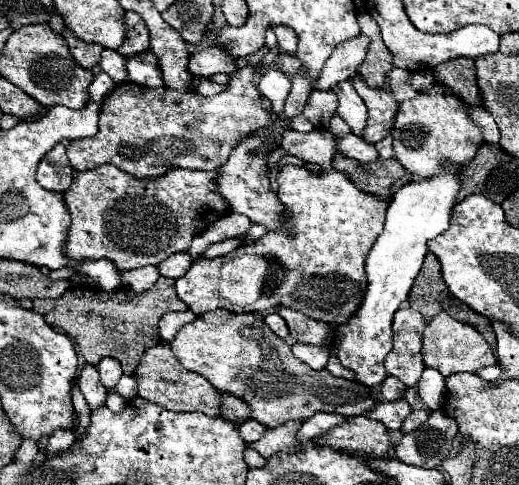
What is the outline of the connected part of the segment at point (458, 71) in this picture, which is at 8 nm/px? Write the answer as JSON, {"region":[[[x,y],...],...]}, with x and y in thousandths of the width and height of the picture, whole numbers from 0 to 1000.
{"region":[[[875,120],[844,132],[836,144],[836,161],[863,177],[875,194],[882,194],[906,219],[933,219],[929,198],[917,173],[917,136],[909,120]]]}

